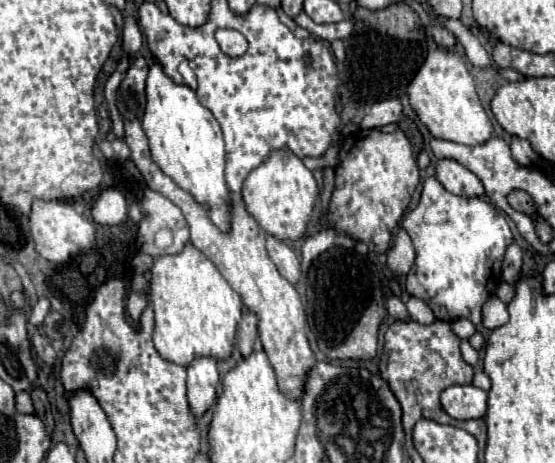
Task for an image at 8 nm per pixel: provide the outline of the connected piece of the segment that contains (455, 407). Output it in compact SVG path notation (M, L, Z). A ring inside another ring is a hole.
M448 386L442 390L440 402L454 420L476 420L486 416L486 392L476 386Z

